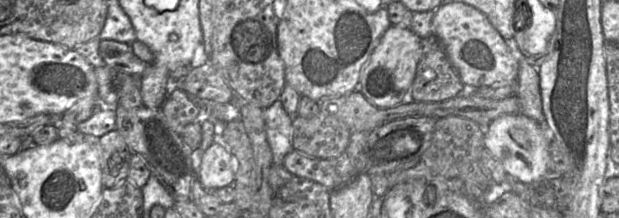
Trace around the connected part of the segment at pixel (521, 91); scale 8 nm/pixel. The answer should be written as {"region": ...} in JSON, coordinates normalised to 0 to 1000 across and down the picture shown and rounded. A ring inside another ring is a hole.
{"region":[[[832,179],[817,183],[817,202],[838,280],[838,335],[832,436],[840,463],[840,514],[872,573],[882,647],[898,642],[877,518],[871,330],[868,312],[856,294],[840,239]]]}

